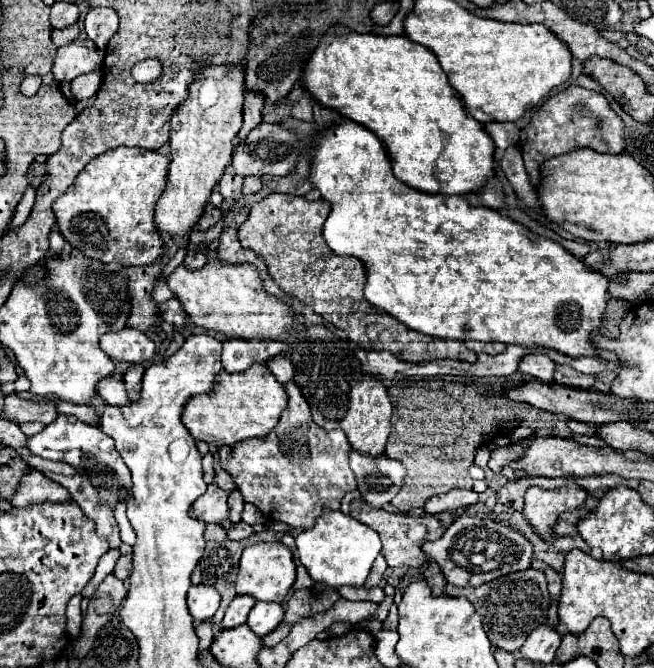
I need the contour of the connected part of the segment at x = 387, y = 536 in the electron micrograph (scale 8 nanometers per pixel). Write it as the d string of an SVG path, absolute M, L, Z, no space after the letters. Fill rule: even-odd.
M354 499L352 505L352 517L358 519L360 523L366 523L368 527L372 527L380 539L382 539L382 555L386 557L386 563L390 567L400 567L400 565L408 565L408 567L422 567L426 561L412 561L412 557L416 557L416 551L412 547L418 547L426 541L434 541L438 537L442 537L444 529L440 525L440 521L434 515L424 515L424 517L410 517L410 515L398 515L398 513L390 513L384 509L376 509L366 505L364 499Z

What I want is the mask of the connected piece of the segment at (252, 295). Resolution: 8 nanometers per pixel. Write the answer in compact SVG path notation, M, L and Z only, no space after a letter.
M208 263L204 269L176 269L170 275L170 289L182 301L184 311L194 325L214 329L222 335L244 341L276 341L284 333L296 331L296 315L288 303L262 289L260 273L254 265Z

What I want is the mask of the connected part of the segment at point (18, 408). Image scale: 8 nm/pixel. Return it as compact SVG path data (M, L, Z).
M12 393L12 395L4 397L2 417L8 419L8 421L16 421L16 425L30 423L30 421L50 425L58 417L58 411L56 411L52 401L46 401L46 399L42 399L42 401L24 401L24 399L18 399Z

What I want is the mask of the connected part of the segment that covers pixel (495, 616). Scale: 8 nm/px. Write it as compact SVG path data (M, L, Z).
M524 569L516 573L502 575L482 587L454 587L446 585L446 595L466 597L478 611L484 623L484 631L494 647L504 651L518 651L526 641L528 633L546 623L546 611L550 607L550 593L546 575L538 569Z

